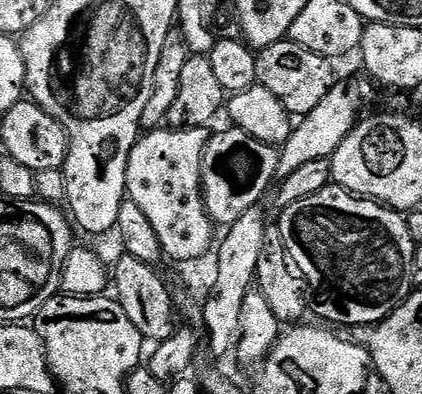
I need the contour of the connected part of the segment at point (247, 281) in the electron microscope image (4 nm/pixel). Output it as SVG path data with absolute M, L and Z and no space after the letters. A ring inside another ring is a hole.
M256 208L245 212L241 220L232 226L226 227L227 234L218 243L218 281L213 287L213 292L206 303L203 304L205 324L207 325L206 337L211 337L211 350L217 357L223 358L227 353L232 353L233 347L239 337L241 324L241 306L245 296L256 285L257 260L261 260L261 248L267 235L268 223L263 222L262 209Z

